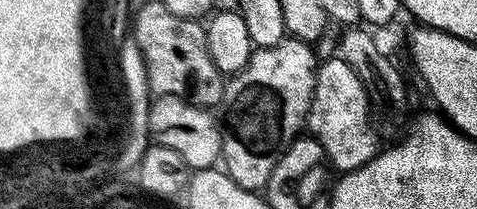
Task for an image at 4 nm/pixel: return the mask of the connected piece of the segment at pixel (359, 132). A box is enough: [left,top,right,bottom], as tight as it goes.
[307,57,380,173]

